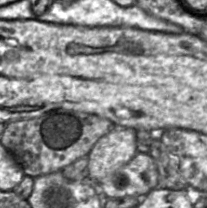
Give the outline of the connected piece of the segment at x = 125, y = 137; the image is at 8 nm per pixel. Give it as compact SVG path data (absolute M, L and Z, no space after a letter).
M114 126L102 136L88 154L88 179L99 184L116 169L130 162L137 149L133 128Z

